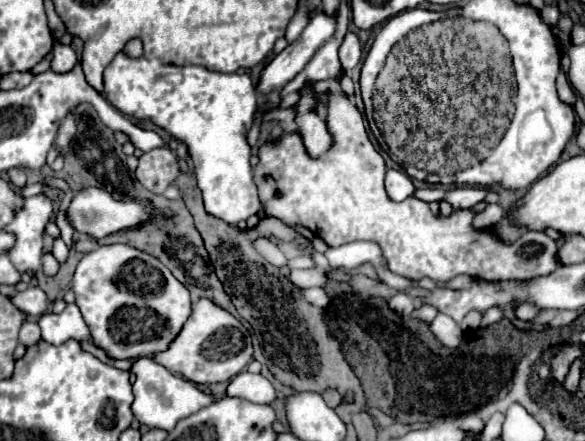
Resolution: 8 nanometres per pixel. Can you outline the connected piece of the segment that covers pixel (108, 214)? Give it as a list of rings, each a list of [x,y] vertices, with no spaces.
[[[84,187],[80,191],[74,193],[70,207],[66,209],[66,219],[70,223],[70,227],[78,233],[84,233],[88,237],[92,237],[94,241],[108,237],[112,233],[124,231],[124,229],[140,229],[144,223],[150,223],[156,213],[162,219],[172,219],[172,211],[158,211],[158,207],[150,201],[150,199],[136,199],[124,193],[116,193],[116,191],[108,191],[104,187]]]

